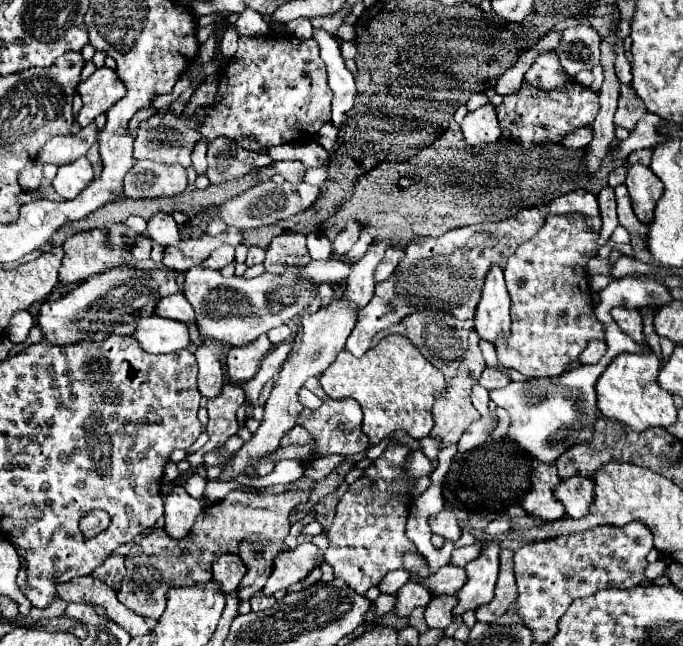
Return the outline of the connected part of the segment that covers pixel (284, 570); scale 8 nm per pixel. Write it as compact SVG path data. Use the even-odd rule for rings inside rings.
M308 542L308 544L300 544L294 550L284 550L274 558L274 570L272 576L268 578L266 586L262 588L264 594L272 596L276 590L282 588L290 588L292 584L304 580L318 564L318 548Z

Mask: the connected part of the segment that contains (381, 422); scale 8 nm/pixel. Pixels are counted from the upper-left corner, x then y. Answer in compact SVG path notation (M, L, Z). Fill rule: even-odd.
M390 334L360 358L342 350L320 376L320 384L330 398L358 400L364 412L362 432L370 438L370 444L378 444L396 430L404 430L418 440L430 436L434 392L444 390L444 374L406 336Z

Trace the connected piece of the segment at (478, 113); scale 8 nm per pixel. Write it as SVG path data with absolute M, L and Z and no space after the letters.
M486 104L474 112L468 112L460 126L468 144L496 142L500 138L500 122L496 120L494 104Z

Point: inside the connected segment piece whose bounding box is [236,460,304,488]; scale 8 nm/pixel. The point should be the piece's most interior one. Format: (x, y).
(286, 471)

